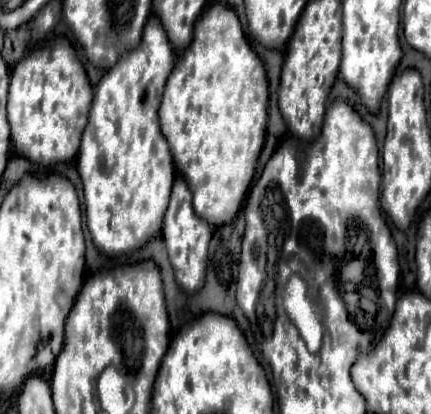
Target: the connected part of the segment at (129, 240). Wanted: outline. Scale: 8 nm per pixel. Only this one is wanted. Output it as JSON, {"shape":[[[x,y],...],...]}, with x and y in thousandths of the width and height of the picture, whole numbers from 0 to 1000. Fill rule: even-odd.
{"shape":[[[353,39],[334,68],[325,111],[283,135],[283,145],[237,184],[218,217],[209,285],[190,324],[190,353],[181,372],[181,420],[195,449],[200,536],[213,585],[223,604],[246,618],[306,614],[376,565],[376,531],[404,440],[404,391],[385,333],[371,319],[367,251],[376,242],[385,184],[394,179],[394,164],[404,164],[404,145],[408,130],[385,97],[385,77],[376,58],[367,58],[367,48]]]}

